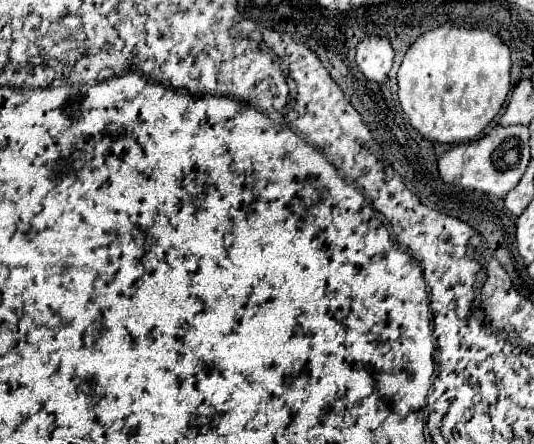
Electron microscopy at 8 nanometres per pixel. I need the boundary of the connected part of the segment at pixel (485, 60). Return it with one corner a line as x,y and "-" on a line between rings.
447,25
425,32
407,50
397,80
399,80
399,102
407,114
411,126
431,142
441,144
461,144
475,140
487,124
501,110
509,92
509,68
511,68
509,48
491,32
485,30
461,30

